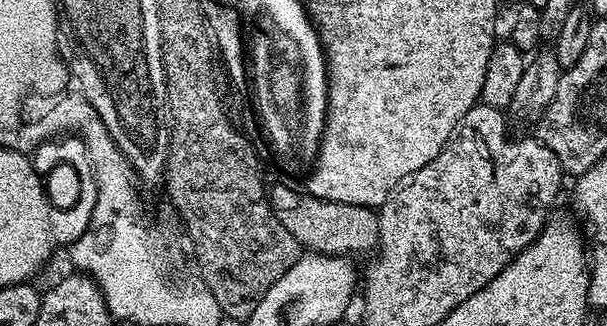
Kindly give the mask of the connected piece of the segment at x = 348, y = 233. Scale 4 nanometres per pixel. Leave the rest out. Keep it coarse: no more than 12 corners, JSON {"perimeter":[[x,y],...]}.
{"perimeter":[[289,185],[269,205],[315,253],[376,250],[377,213]]}

